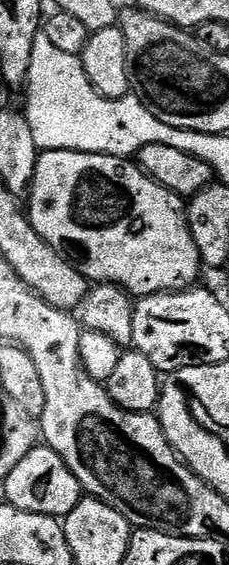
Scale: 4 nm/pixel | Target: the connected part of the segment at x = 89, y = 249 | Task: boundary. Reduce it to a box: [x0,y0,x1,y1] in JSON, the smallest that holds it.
[28,149,203,299]

